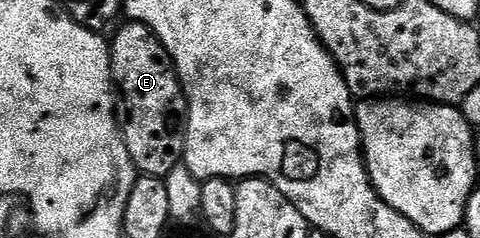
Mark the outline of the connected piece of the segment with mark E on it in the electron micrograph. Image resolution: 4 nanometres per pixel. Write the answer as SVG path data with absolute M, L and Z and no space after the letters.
M132 21L122 22L122 27L114 33L109 43L109 60L111 73L119 99L125 102L123 107L123 134L127 153L131 157L134 168L142 176L149 176L164 180L182 162L185 154L185 125L187 122L187 104L185 93L181 90L181 80L173 68L171 57L167 49L163 49L161 42L149 27Z

